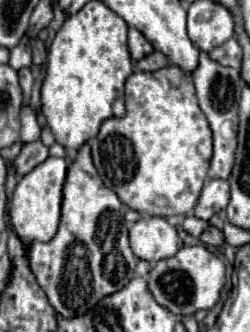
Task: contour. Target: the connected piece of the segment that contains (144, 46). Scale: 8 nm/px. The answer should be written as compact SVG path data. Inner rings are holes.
M129 27L129 53L131 53L133 61L139 61L153 51L155 51L153 45L143 37L143 33L135 27Z

